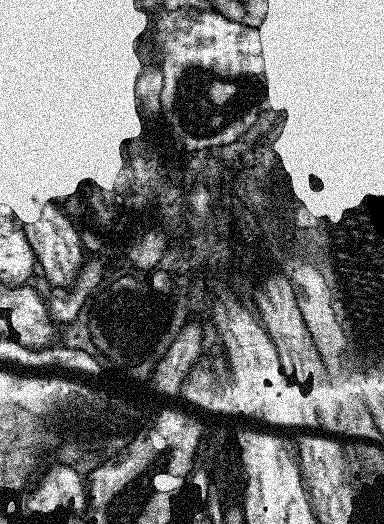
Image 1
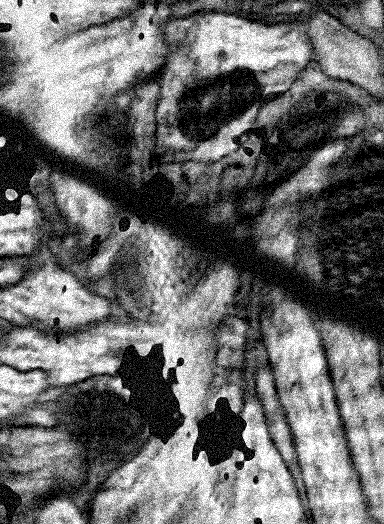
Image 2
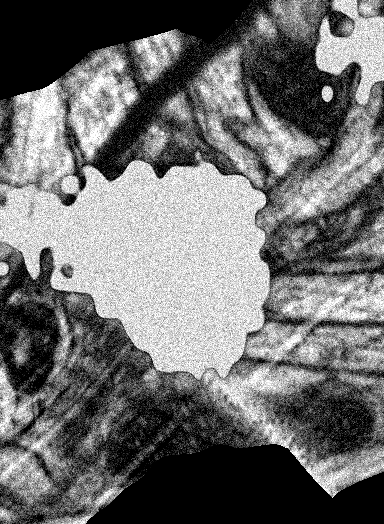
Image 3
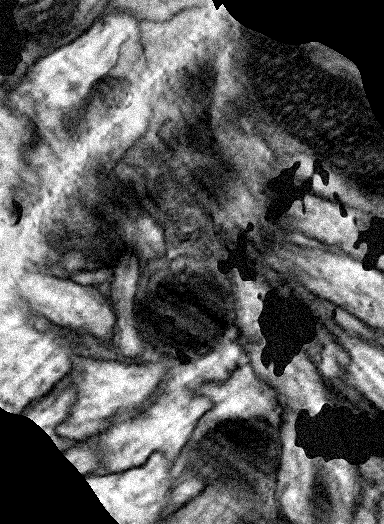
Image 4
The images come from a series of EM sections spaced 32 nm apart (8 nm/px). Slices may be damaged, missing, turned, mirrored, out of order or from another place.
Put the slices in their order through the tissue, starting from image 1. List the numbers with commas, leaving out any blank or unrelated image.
1, 3, 4, 2

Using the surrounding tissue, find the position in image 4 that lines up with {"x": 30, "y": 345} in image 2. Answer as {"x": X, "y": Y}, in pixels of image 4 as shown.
{"x": 130, "y": 438}

